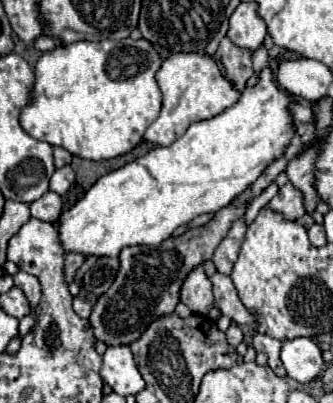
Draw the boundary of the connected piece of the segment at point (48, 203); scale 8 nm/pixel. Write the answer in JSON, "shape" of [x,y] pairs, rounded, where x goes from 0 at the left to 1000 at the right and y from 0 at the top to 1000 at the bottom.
{"shape":[[[156,471],[138,476],[120,496],[90,506],[90,531],[114,546],[132,546],[132,551],[168,546],[180,536],[180,526],[186,526],[186,491]]]}

